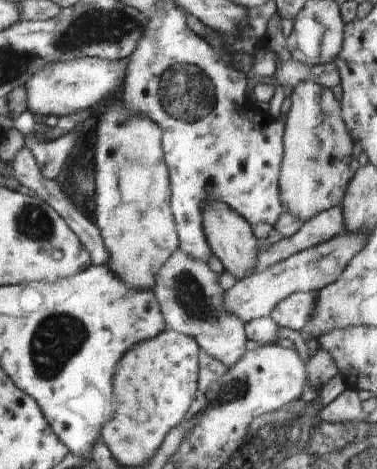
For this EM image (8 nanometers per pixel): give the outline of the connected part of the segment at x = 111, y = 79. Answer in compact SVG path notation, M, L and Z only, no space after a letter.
M83 56L81 59L48 63L23 85L26 91L26 109L33 115L55 115L58 118L87 111L93 105L101 103L107 95L113 95L113 92L123 88L127 62L128 59L109 61Z

